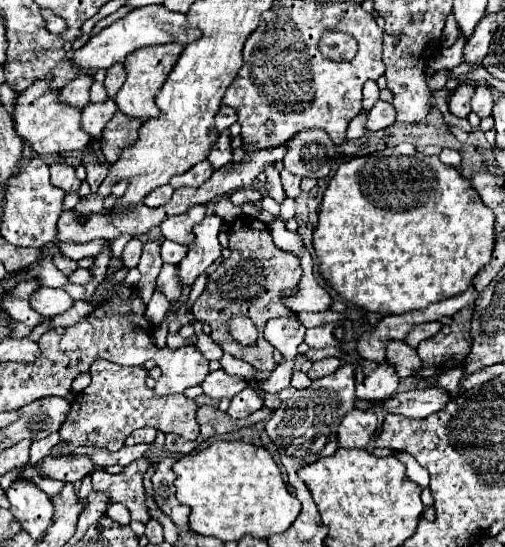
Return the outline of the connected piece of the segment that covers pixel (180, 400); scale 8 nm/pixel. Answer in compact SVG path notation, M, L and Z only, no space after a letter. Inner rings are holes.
M94 361L90 365L90 375L92 383L76 395L72 409L58 431L62 441L70 443L62 455L70 455L78 445L94 445L108 451L118 451L132 431L146 425L164 433L178 433L184 439L198 439L198 405L184 395L158 397L152 389L146 387L148 369L142 365L122 367L112 361Z

